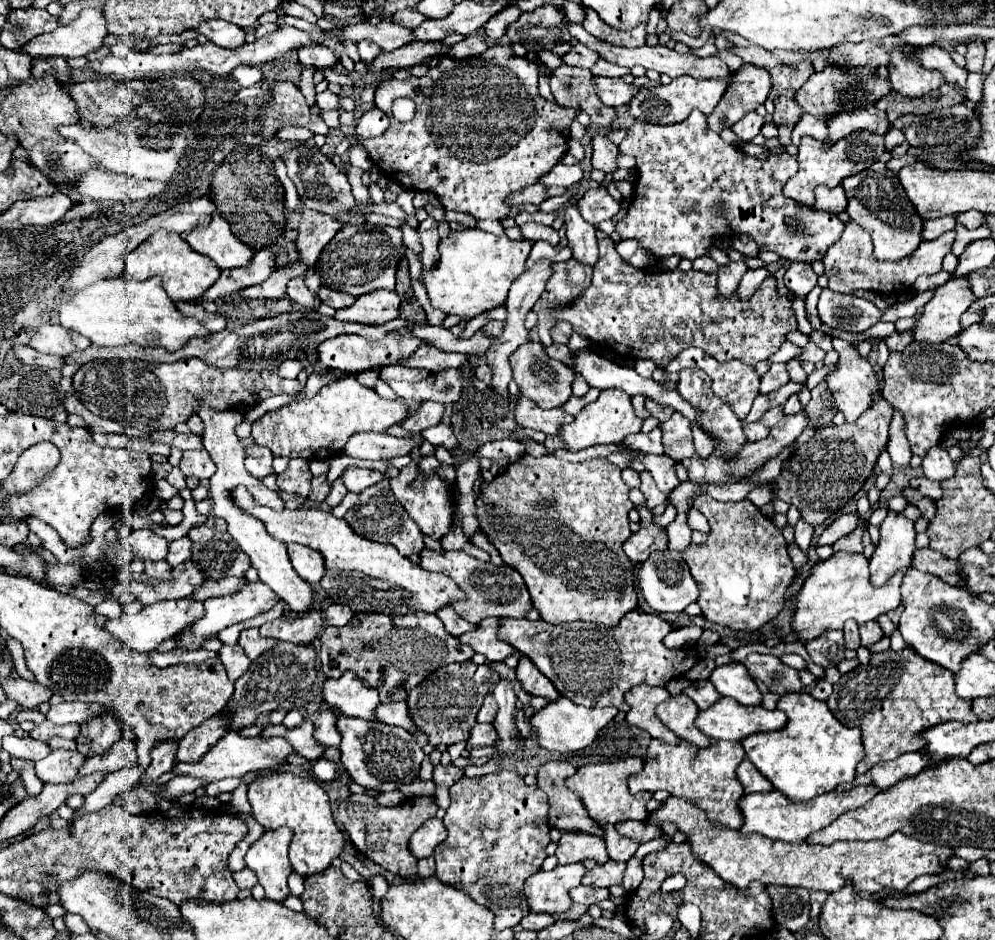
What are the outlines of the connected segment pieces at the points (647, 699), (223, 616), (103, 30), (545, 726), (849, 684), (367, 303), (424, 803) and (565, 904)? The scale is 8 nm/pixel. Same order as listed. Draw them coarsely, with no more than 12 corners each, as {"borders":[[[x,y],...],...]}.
{"borders":[[[645,683],[625,693],[627,723],[663,743],[679,737],[655,717],[669,693]],[[265,583],[207,599],[205,615],[175,637],[199,651],[225,627],[269,611],[277,597]],[[83,9],[73,23],[31,39],[31,57],[85,57],[103,45],[107,19]],[[559,697],[529,723],[537,743],[571,753],[617,715]],[[911,647],[841,675],[827,705],[865,759],[921,751],[919,733],[977,721],[953,673]],[[395,291],[359,295],[335,311],[340,321],[385,323],[399,315]],[[365,795],[339,823],[367,859],[417,877],[411,835],[437,813],[433,797],[381,807]],[[583,863],[537,871],[525,881],[529,911],[563,913]]]}

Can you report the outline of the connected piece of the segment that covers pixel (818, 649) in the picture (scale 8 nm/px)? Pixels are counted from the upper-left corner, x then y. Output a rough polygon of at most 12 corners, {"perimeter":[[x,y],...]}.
{"perimeter":[[825,631],[805,645],[825,669],[845,659],[843,631]]}

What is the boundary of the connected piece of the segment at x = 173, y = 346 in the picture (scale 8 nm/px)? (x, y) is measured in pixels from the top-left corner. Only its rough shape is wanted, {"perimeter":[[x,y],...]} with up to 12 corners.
{"perimeter":[[159,277],[69,295],[67,327],[97,347],[181,349],[209,335]]}

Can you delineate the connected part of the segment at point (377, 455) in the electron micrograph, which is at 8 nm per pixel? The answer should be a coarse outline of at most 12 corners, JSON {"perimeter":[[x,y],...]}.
{"perimeter":[[351,435],[343,453],[389,461],[407,455],[423,437]]}

